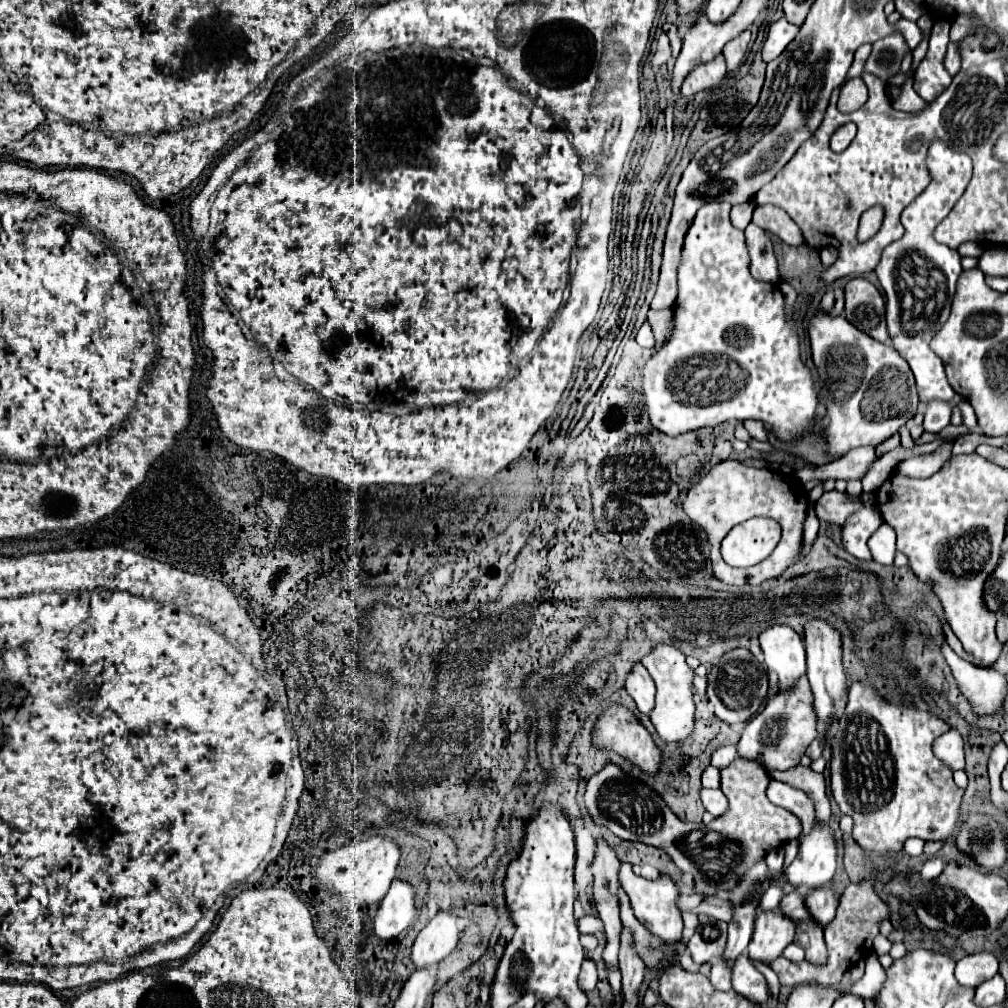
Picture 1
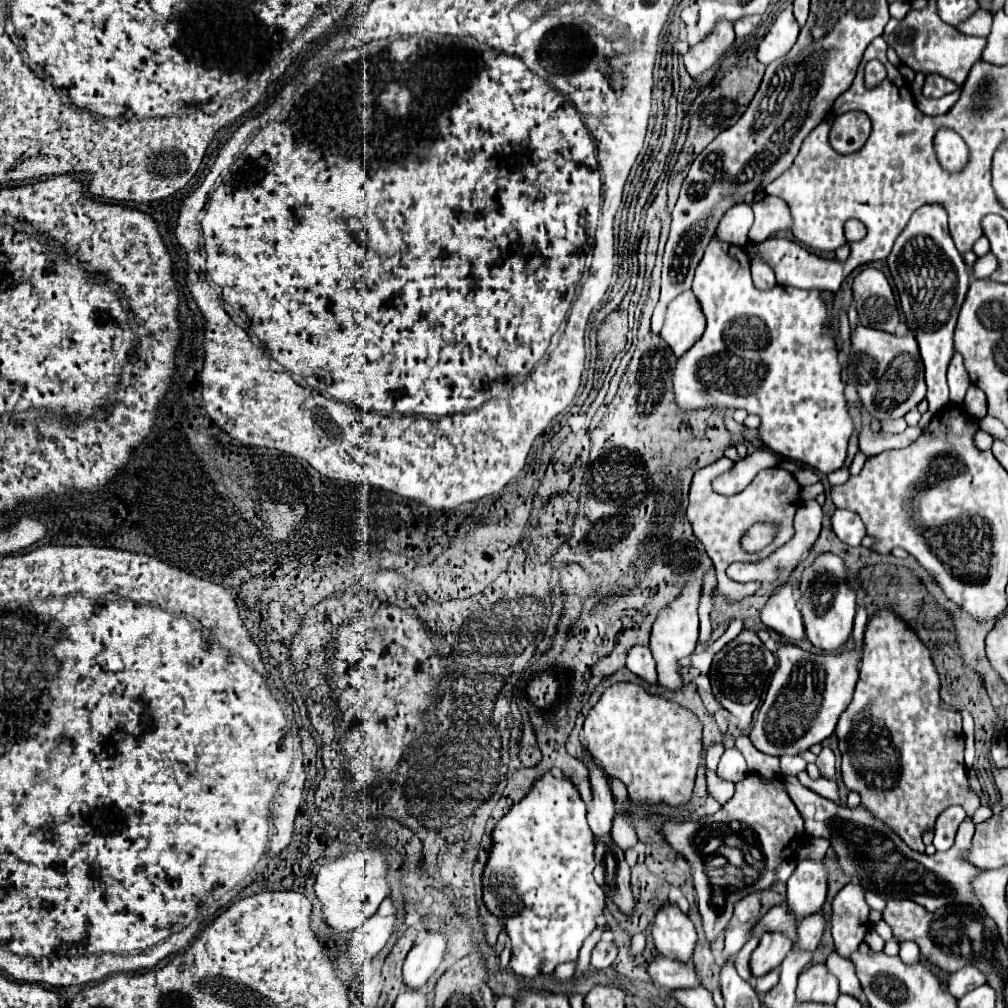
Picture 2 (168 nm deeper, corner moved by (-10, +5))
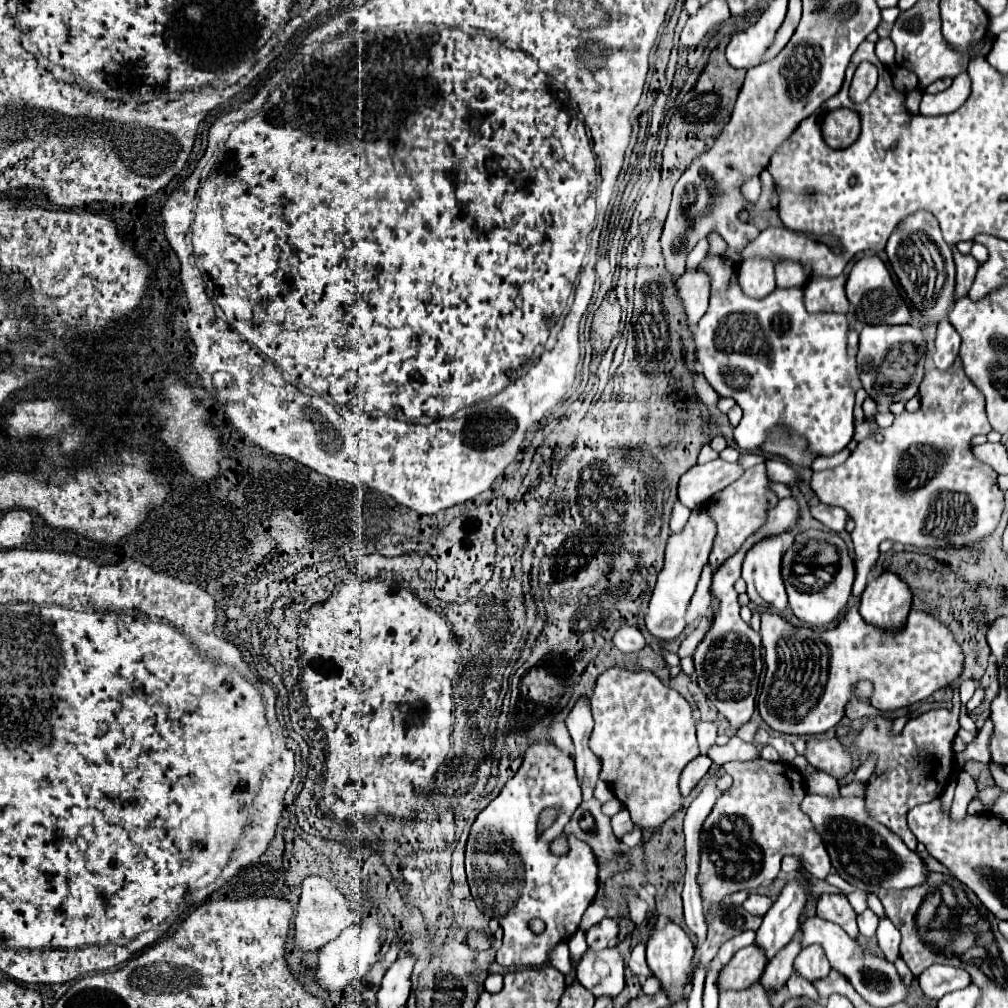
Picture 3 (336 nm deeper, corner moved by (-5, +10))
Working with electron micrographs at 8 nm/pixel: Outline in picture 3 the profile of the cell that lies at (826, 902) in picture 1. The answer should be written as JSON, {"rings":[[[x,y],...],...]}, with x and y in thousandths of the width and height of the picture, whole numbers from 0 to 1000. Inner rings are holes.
{"rings":[[[793,927],[779,938],[779,942],[775,942],[761,958],[759,964],[755,968],[755,978],[759,982],[775,982],[781,974],[781,970],[787,964],[787,952],[793,946],[795,938],[793,938]]]}

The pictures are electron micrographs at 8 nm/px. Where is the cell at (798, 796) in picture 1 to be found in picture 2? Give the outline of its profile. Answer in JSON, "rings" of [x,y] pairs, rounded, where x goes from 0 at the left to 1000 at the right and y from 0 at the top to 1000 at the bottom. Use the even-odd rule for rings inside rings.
{"rings":[[[778,771],[778,781],[800,816],[800,826],[806,830],[821,830],[831,846],[835,864],[855,876],[857,882],[879,892],[905,892],[921,904],[940,898],[962,898],[968,900],[968,904],[976,904],[964,882],[964,872],[972,866],[972,862],[964,860],[958,852],[958,844],[964,840],[966,828],[966,816],[962,813],[956,813],[952,817],[942,844],[919,848],[905,844],[889,826],[867,813],[857,801],[841,803],[839,799],[829,799],[827,795],[796,781],[790,771]]]}

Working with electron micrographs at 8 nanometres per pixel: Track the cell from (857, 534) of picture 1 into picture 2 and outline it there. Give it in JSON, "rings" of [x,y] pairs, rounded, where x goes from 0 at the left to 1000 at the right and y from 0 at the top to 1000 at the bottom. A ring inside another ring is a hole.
{"rings":[[[829,505],[825,511],[825,525],[831,531],[831,535],[841,539],[843,543],[851,543],[859,533],[859,523],[853,511],[849,511],[847,507]]]}

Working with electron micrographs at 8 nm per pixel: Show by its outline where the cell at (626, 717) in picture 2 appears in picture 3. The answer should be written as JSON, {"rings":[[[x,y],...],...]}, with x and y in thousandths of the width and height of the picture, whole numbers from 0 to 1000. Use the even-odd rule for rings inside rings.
{"rings":[[[602,663],[594,671],[594,679],[590,681],[590,687],[586,690],[586,706],[590,712],[590,722],[584,732],[584,742],[596,752],[594,772],[606,780],[610,792],[626,806],[626,813],[630,819],[640,821],[658,817],[668,806],[676,802],[676,764],[682,760],[684,754],[695,748],[689,732],[688,702],[674,687],[660,681],[644,665],[626,667],[620,663]]]}

